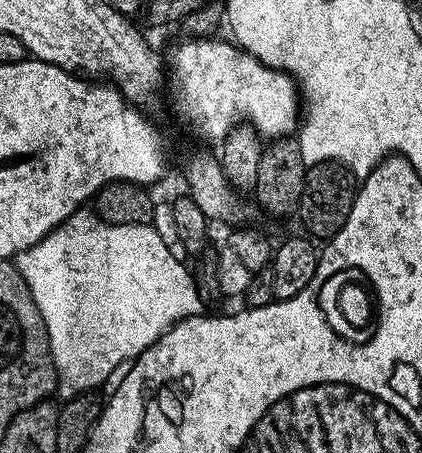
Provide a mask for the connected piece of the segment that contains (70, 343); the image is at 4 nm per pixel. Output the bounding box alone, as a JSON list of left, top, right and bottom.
[16,210,203,398]

